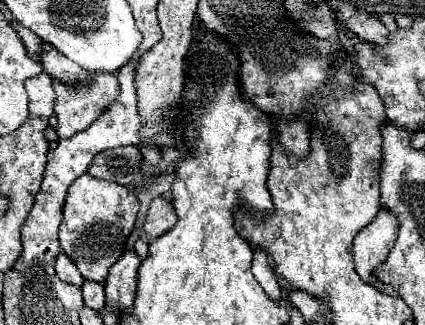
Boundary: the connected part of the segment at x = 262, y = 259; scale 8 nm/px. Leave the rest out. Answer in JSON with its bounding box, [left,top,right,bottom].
[252,248,282,300]

